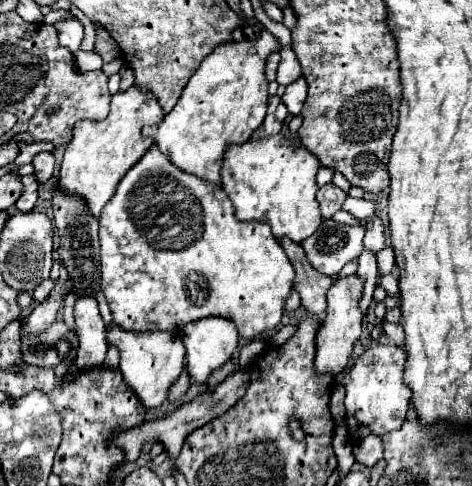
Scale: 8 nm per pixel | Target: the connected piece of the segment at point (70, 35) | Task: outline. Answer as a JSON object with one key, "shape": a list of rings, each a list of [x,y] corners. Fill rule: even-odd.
{"shape":[[[63,20],[55,24],[57,32],[59,32],[59,44],[65,46],[67,50],[71,50],[71,54],[75,54],[77,50],[81,50],[81,42],[83,42],[83,24],[79,20]]]}

